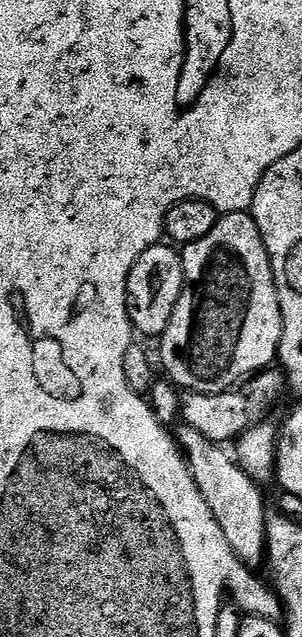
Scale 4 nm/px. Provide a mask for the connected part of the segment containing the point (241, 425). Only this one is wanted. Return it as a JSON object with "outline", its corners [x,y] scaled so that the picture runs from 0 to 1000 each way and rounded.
{"outline":[[[887,576],[742,617],[609,615],[599,623],[599,655],[626,670],[652,670],[679,689],[728,695],[775,694],[838,669],[874,666],[894,656],[884,653],[934,617],[944,617],[944,587],[934,578]]]}

